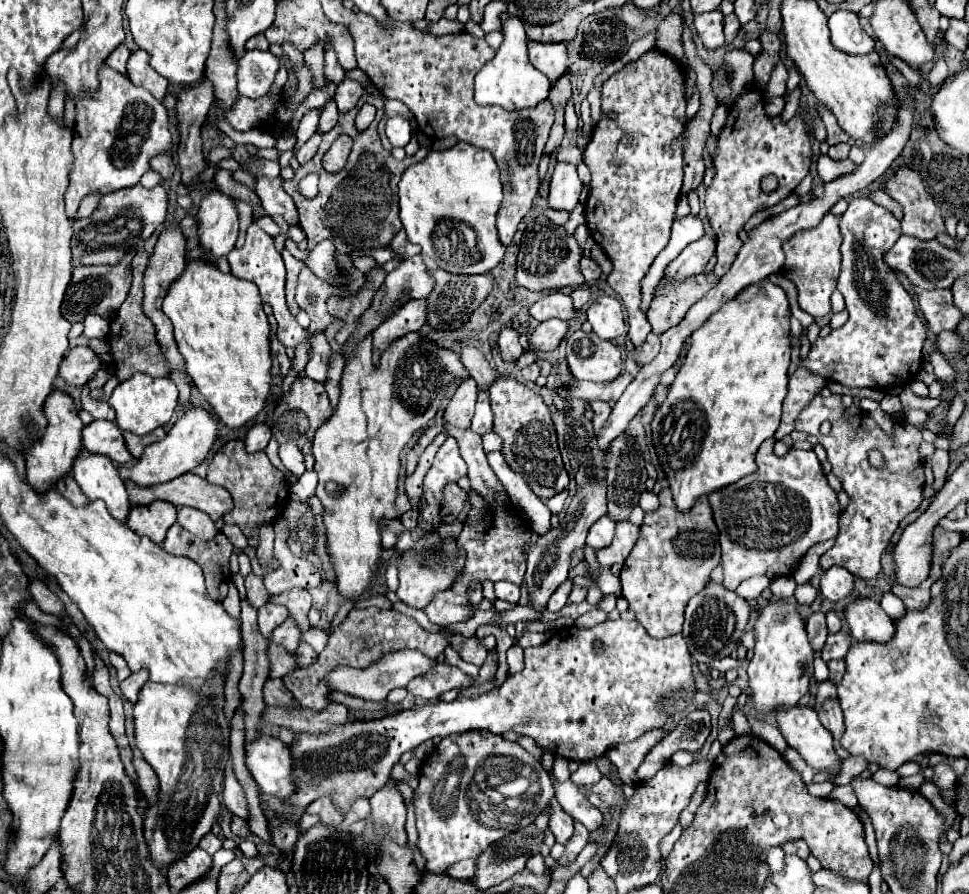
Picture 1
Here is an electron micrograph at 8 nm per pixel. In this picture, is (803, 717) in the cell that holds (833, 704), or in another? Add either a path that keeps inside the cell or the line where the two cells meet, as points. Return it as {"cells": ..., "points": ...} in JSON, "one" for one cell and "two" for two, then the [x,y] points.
{"cells":"two","points":[[814,708],[817,711],[821,724],[823,724],[823,726],[833,735],[835,752],[842,759]]}

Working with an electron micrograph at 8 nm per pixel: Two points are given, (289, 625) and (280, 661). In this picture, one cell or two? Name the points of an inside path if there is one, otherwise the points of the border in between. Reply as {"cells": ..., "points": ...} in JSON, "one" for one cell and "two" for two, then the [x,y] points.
{"cells":"two","points":[[270,643],[282,646],[284,648],[284,651],[287,651],[289,654],[294,655]]}

